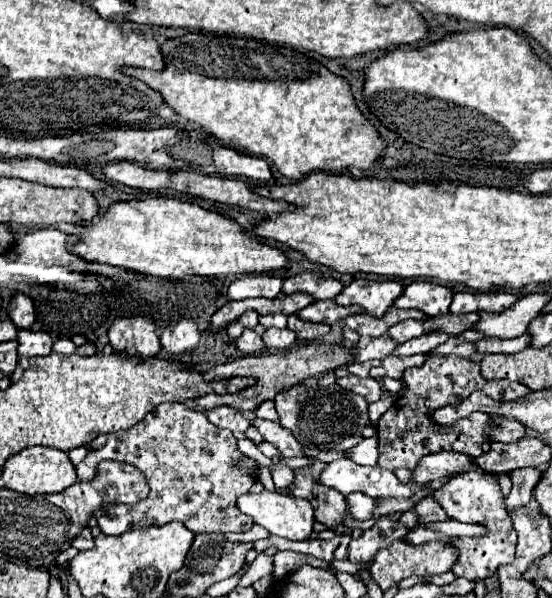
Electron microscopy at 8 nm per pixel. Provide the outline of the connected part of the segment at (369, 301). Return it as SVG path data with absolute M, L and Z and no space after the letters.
M359 278L359 280L353 280L349 286L345 286L343 292L335 298L335 302L339 306L359 304L371 316L381 318L401 294L403 294L403 286L395 280Z

